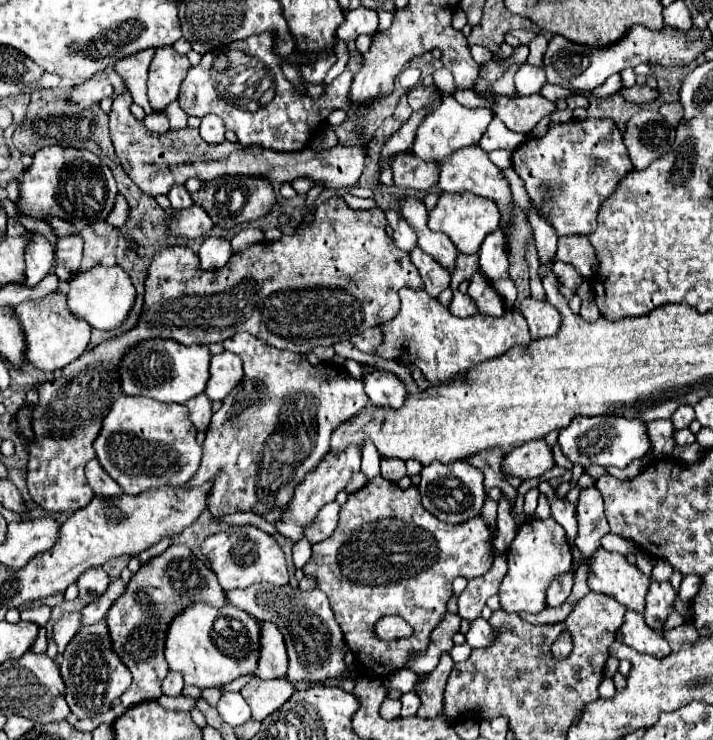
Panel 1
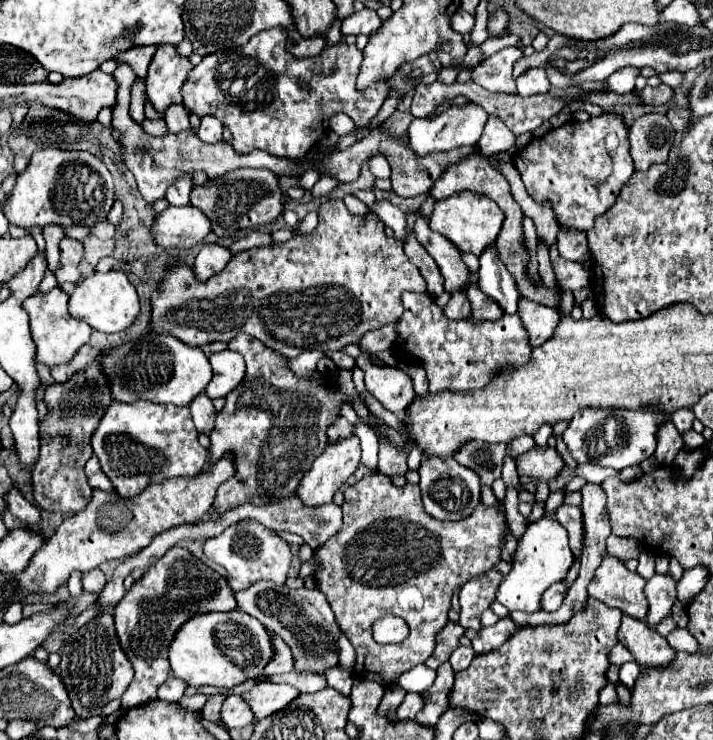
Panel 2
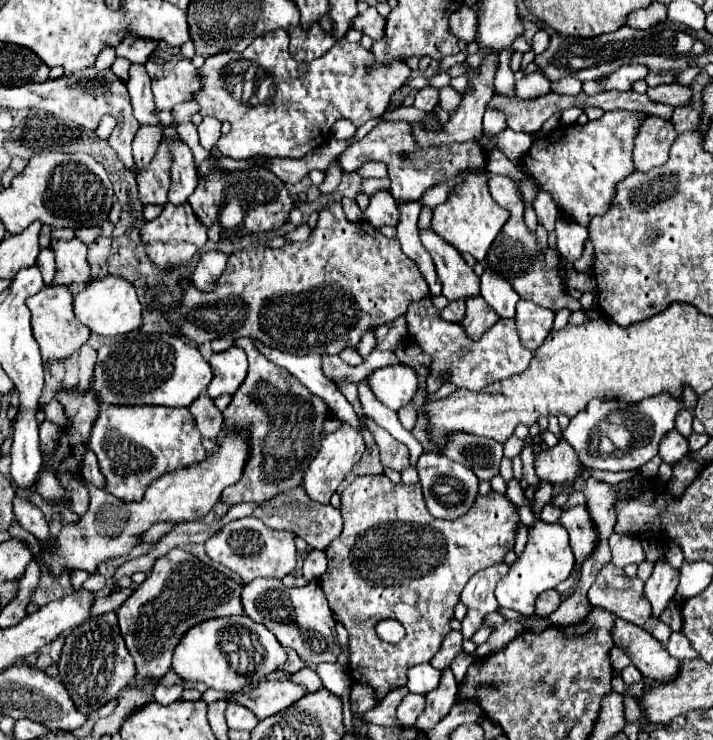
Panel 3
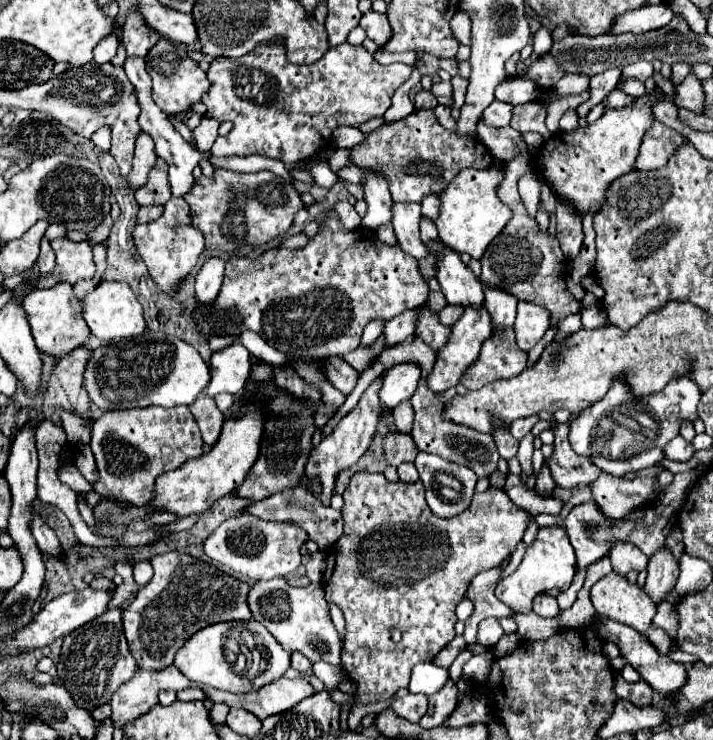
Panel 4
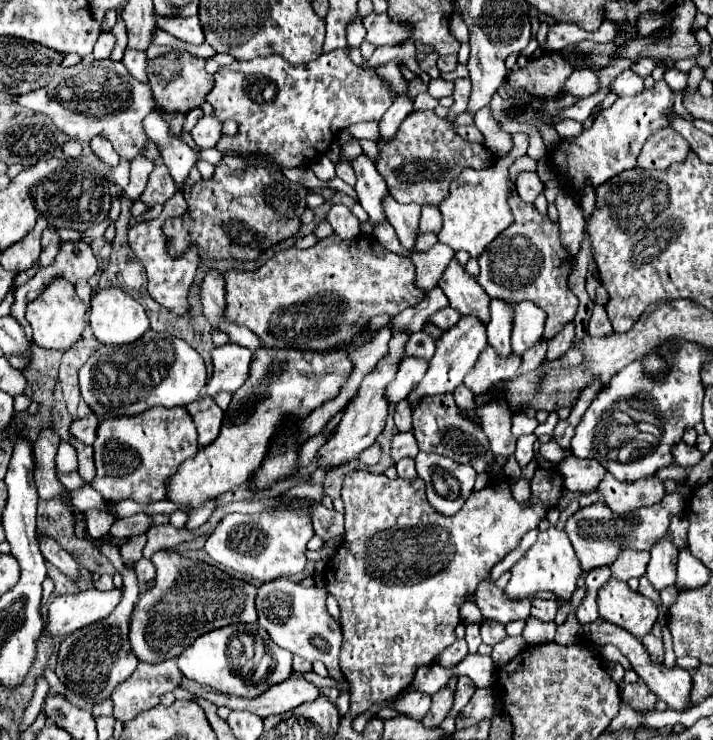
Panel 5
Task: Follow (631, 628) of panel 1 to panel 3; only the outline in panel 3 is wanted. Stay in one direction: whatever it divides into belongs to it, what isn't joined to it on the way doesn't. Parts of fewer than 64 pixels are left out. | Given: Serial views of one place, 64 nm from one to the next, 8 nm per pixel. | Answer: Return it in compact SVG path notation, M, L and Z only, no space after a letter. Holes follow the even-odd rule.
M616 618L612 628L612 640L626 650L632 664L652 682L672 682L680 672L680 662L672 658L666 648L656 642L644 628L638 628L626 620Z

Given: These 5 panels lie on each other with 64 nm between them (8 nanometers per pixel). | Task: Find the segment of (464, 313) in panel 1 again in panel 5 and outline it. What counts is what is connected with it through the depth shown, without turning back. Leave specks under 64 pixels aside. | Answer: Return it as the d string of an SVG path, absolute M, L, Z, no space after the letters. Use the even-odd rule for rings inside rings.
M448 306L448 308L432 314L428 320L432 322L432 326L436 326L436 328L440 328L440 330L450 330L450 328L460 320L460 314Z

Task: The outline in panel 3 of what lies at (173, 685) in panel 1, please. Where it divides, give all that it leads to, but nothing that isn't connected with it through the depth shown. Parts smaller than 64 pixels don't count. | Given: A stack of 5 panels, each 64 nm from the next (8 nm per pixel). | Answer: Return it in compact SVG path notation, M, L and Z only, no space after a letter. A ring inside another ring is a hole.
M160 686L154 690L154 698L160 702L160 704L170 704L172 700L178 700L182 694L182 686Z

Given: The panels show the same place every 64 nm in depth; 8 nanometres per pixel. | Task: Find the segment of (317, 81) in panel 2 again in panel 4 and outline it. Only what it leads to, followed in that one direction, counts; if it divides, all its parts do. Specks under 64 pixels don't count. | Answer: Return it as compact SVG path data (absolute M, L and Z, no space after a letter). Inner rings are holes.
M280 42L268 46L260 44L256 50L244 58L218 58L212 62L206 72L210 80L210 90L204 94L202 102L208 106L206 116L214 120L230 120L234 124L228 136L220 136L214 146L214 156L252 156L262 154L286 164L288 170L296 168L302 162L308 162L312 156L320 154L322 148L328 148L332 142L332 132L340 126L358 126L370 118L382 118L390 106L392 94L410 78L412 66L408 64L390 64L380 66L374 62L362 46L350 46L348 42L330 48L320 60L308 66L298 66L288 62L284 46Z

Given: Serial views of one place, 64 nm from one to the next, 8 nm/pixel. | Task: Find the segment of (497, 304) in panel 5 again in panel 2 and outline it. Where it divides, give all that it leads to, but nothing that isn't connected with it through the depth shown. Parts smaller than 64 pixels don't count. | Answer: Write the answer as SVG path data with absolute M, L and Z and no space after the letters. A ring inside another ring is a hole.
M494 246L486 248L484 254L480 256L478 286L488 298L492 298L502 308L504 314L516 314L516 306L520 298L516 290L516 282L512 280L506 266L498 260Z

